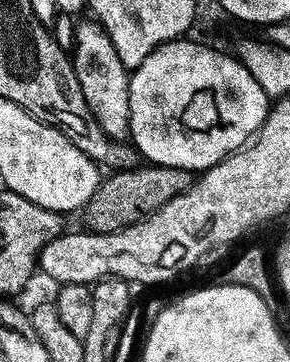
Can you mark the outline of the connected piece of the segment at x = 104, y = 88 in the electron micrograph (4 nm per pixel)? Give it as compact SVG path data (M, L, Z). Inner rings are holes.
M79 20L74 26L74 47L72 60L76 79L80 79L80 91L84 91L84 103L88 103L88 111L100 123L106 136L112 141L125 142L130 135L130 94L131 70L120 63L120 55L116 55L116 47L112 47L112 39L104 31L97 20Z

